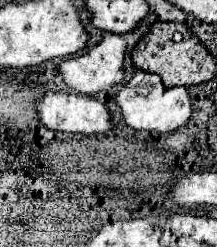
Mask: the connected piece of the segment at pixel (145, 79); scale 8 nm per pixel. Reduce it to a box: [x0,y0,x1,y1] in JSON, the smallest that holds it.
[115,70,191,132]

